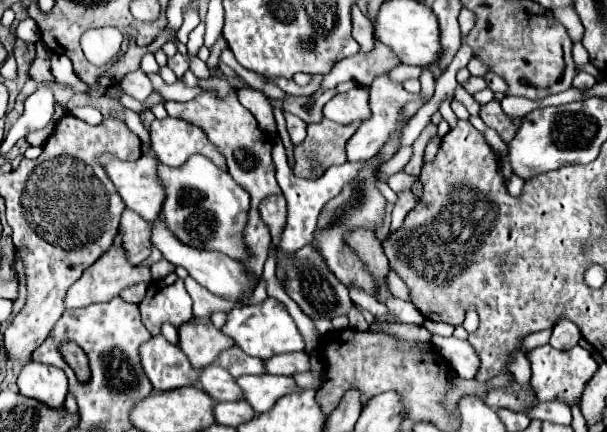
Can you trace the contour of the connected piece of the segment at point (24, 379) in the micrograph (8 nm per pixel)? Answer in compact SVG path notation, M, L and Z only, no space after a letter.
M30 361L18 375L18 389L24 397L40 399L48 407L62 407L68 393L68 377L58 367Z

